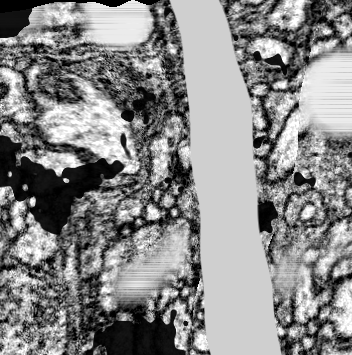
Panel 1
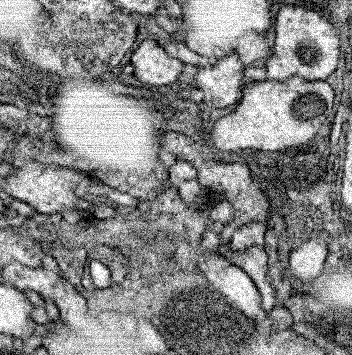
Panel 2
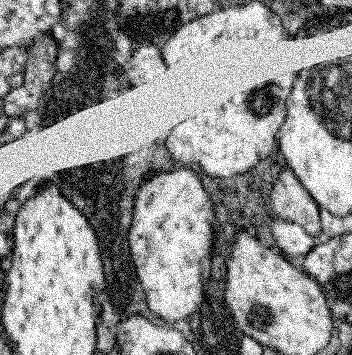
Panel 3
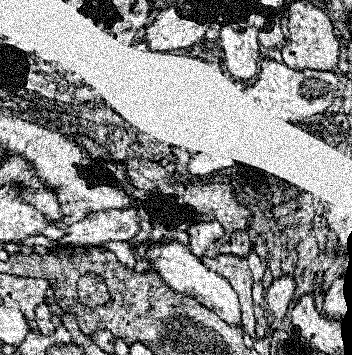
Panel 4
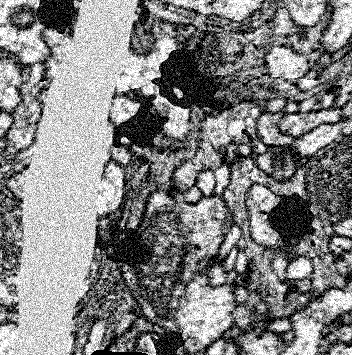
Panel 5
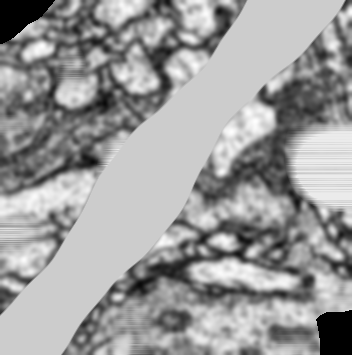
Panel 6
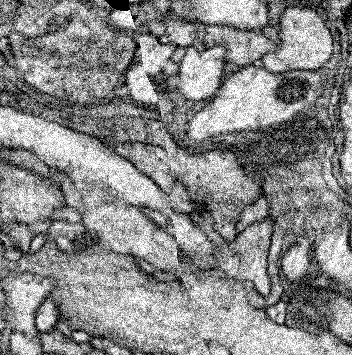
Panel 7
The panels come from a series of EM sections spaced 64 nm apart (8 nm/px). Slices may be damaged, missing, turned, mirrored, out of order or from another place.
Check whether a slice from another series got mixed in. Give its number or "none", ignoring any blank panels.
3

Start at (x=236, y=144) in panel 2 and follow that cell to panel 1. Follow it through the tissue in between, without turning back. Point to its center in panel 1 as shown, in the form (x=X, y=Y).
(x=88, y=120)

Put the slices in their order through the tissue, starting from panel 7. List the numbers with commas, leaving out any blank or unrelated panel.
7, 6, 4, 1, 2, 5

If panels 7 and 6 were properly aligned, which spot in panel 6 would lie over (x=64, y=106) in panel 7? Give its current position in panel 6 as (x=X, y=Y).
(x=16, y=167)

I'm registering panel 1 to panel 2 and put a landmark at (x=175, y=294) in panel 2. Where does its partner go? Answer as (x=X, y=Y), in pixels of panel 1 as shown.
(x=324, y=142)

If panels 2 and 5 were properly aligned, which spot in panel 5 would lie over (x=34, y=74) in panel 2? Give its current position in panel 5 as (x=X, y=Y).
(x=91, y=303)

